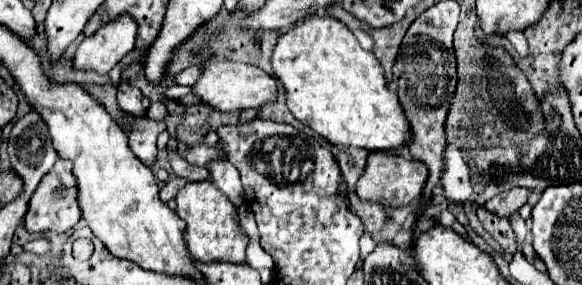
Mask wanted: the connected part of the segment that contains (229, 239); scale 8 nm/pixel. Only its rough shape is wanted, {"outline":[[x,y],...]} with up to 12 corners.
{"outline":[[213,181],[177,195],[195,261],[245,263],[249,237]]}

